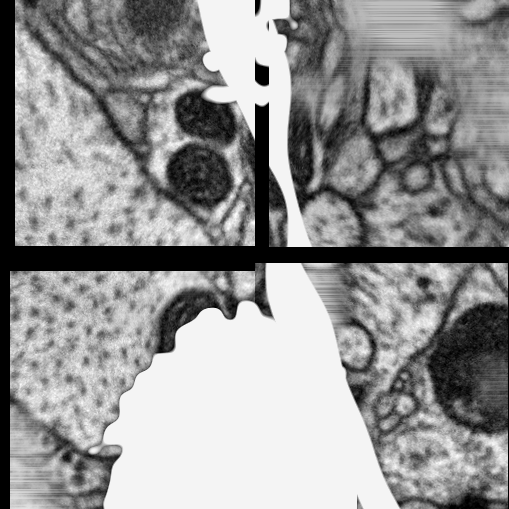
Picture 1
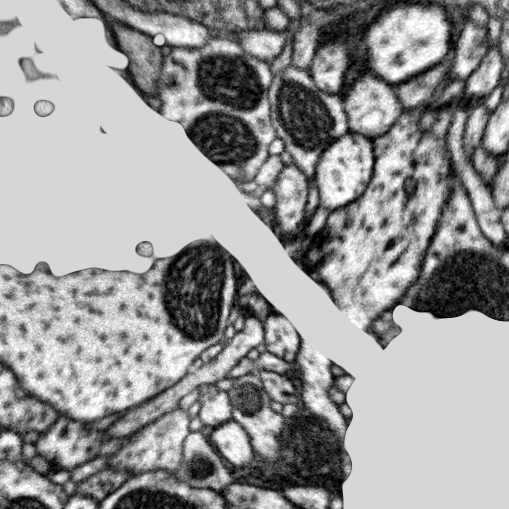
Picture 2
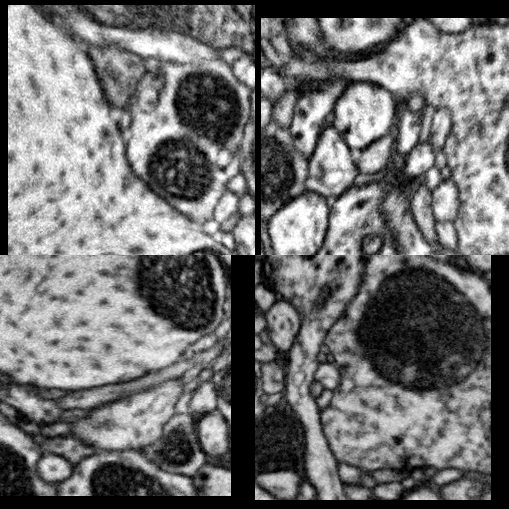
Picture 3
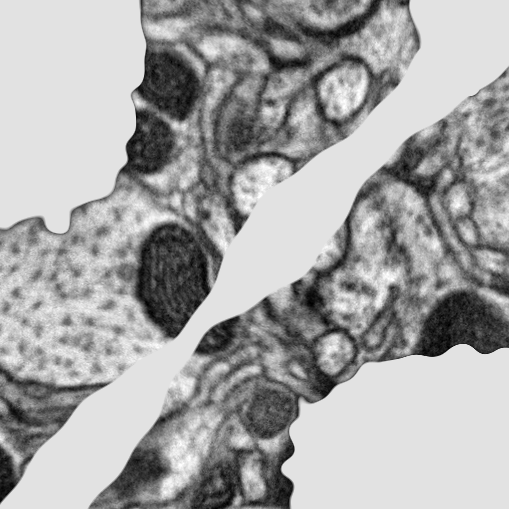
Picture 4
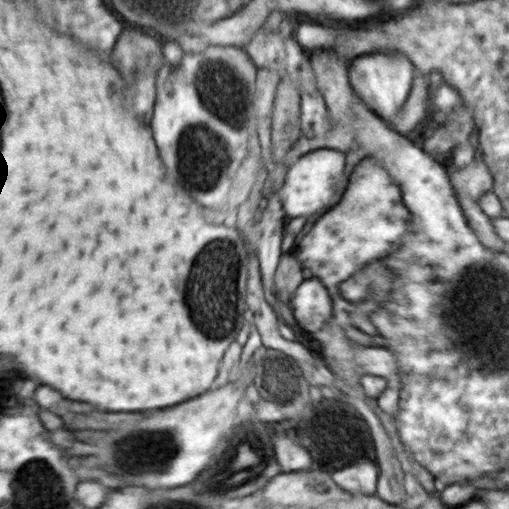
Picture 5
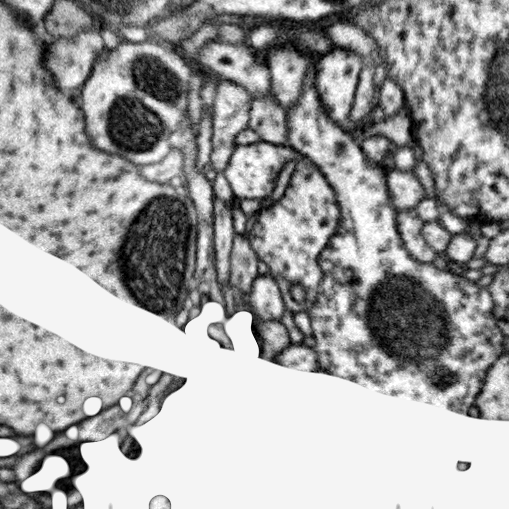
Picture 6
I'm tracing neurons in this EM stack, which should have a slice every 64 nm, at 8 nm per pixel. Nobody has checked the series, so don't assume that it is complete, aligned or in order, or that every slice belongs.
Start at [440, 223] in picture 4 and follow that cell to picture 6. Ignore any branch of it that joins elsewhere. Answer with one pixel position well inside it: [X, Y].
[411, 226]

